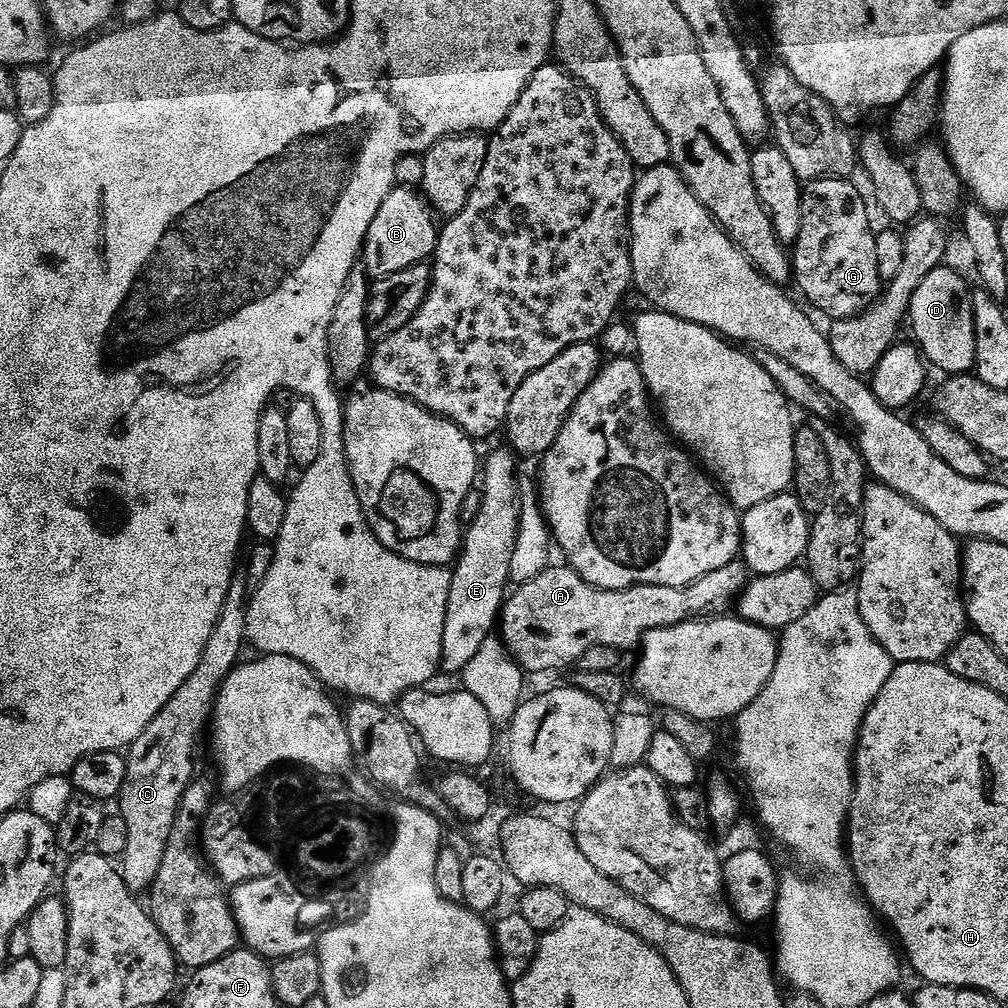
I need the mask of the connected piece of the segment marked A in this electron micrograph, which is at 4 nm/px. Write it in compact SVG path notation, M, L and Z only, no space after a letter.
M737 558L732 563L714 570L693 584L684 588L674 586L654 586L653 584L635 584L632 588L623 588L620 592L602 590L588 584L573 568L550 566L538 578L520 584L517 592L507 597L498 621L498 636L503 641L508 655L515 660L525 673L552 672L555 668L564 668L567 664L575 665L590 650L590 646L610 646L627 650L643 641L644 636L655 628L669 628L682 624L689 618L700 618L705 614L724 614L737 603L744 591L750 573L743 559Z

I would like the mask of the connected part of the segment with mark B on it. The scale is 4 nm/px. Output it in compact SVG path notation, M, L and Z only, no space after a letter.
M399 186L393 188L390 195L382 202L382 206L378 206L378 214L374 214L374 222L370 222L370 230L364 239L362 266L369 277L393 276L410 266L425 263L436 250L438 223L436 224L435 219L437 220L437 217L428 207L428 201L419 191Z

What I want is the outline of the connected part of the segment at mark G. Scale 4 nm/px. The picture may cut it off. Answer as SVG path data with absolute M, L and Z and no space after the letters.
M817 179L803 185L802 230L791 253L794 284L832 320L859 316L882 291L872 216L863 194L852 184L851 179Z

